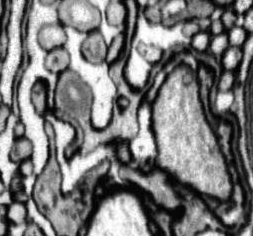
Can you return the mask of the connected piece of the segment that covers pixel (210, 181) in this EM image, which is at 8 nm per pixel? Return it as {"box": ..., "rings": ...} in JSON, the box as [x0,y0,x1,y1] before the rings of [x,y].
{"box":[152,66,232,200],"rings":[[[176,66],[164,80],[158,98],[152,104],[152,128],[158,144],[156,164],[180,184],[194,188],[200,194],[228,200],[232,192],[230,172],[220,150],[218,138],[210,128],[202,102],[200,102],[200,84],[198,74],[186,66]]]}

